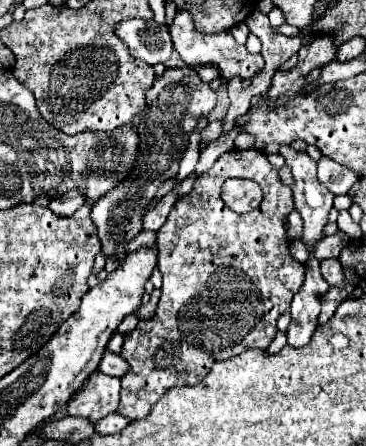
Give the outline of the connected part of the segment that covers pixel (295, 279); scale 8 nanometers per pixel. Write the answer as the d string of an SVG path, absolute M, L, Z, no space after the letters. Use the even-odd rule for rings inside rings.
M232 149L232 151L228 151L228 153L222 153L222 155L216 159L216 163L212 165L212 169L206 171L204 175L200 175L200 177L194 181L194 189L190 191L190 195L186 195L184 199L180 199L180 201L172 207L172 211L170 211L166 223L164 223L164 225L160 227L160 231L158 231L158 241L156 241L156 243L158 243L158 269L160 269L160 273L162 273L162 297L160 297L160 301L158 301L158 307L156 307L154 317L148 319L148 321L138 321L136 329L124 335L124 345L122 345L122 353L120 353L120 355L128 361L130 369L128 369L128 373L122 377L122 391L120 391L120 405L118 405L118 413L120 413L120 415L130 417L130 419L146 419L148 413L150 413L150 409L152 409L152 405L154 405L168 389L178 387L178 385L194 385L194 383L200 383L200 381L208 375L210 367L212 367L216 361L224 361L224 359L230 359L230 357L234 357L234 355L240 355L242 351L246 351L246 349L250 349L250 347L268 349L268 345L272 343L272 339L274 339L274 335L276 335L276 331L278 331L278 327L276 327L278 317L280 317L282 313L288 313L288 311L290 311L290 301L292 301L294 293L304 285L304 263L296 261L296 259L288 253L288 245L290 245L290 243L288 243L288 237L286 237L286 219L288 219L288 215L292 213L292 209L294 209L292 189L280 181L278 171L268 163L268 159L266 159L264 155L258 155L258 151L254 151L254 149L248 149L248 151ZM228 177L246 177L246 179L256 181L256 183L264 189L264 199L262 199L260 207L254 209L254 211L250 211L250 213L242 213L242 215L238 215L238 213L234 213L232 209L228 209L228 207L224 205L224 201L220 199L220 187L222 187L222 183L224 183Z

